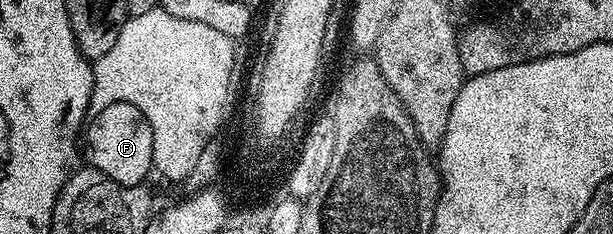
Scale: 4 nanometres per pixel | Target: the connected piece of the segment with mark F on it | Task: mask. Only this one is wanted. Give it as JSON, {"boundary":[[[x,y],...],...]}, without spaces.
{"boundary":[[[117,104],[103,108],[89,120],[85,139],[87,162],[91,168],[102,171],[122,186],[143,184],[146,175],[153,170],[153,131],[145,113],[136,104]]]}

